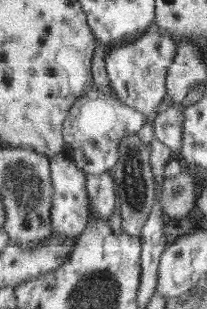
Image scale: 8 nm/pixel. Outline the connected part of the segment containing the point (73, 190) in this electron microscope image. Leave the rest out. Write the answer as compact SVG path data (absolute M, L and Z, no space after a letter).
M62 153L51 158L51 177L54 185L54 202L52 202L52 227L54 230L71 238L80 237L88 227L91 215L88 201L88 174L67 159Z

